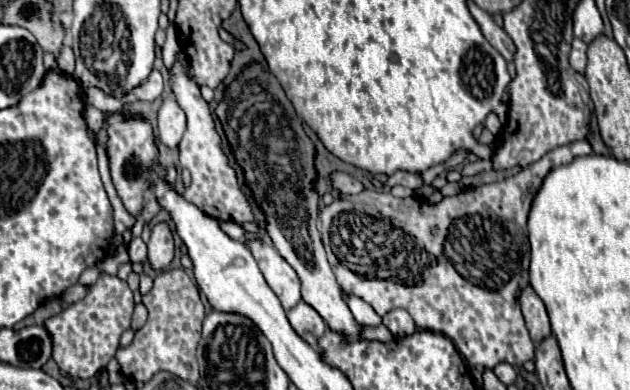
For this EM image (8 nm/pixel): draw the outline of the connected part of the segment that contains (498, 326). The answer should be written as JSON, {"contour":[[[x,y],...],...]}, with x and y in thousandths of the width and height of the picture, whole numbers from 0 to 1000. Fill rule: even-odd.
{"contour":[[[911,362],[873,387],[857,413],[838,423],[810,459],[730,490],[721,505],[705,505],[695,526],[667,521],[657,505],[629,510],[619,495],[597,490],[581,490],[581,505],[565,515],[533,510],[508,546],[508,597],[537,731],[546,751],[575,762],[600,808],[613,808],[629,787],[644,792],[663,844],[692,849],[717,869],[746,941],[781,946],[790,931],[810,931],[816,946],[825,946],[835,921],[848,921],[848,879],[838,859],[822,782],[825,726],[832,721],[829,700],[838,695],[841,679],[841,628],[832,592],[838,546],[867,449],[879,428],[898,423],[908,408],[927,397],[940,397],[937,367]],[[708,608],[714,628],[711,659],[705,644]]]}

